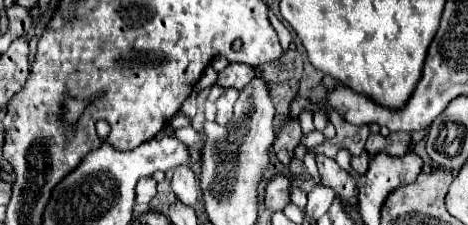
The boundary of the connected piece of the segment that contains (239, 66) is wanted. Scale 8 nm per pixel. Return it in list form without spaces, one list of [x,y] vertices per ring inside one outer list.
[[[229,63],[229,65],[219,73],[217,85],[223,87],[223,89],[233,87],[233,89],[237,89],[237,91],[243,91],[243,87],[251,81],[251,75],[255,75],[253,67],[243,65],[243,63]]]

